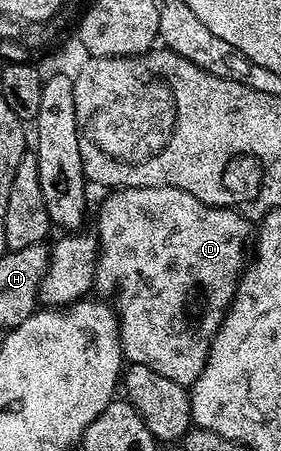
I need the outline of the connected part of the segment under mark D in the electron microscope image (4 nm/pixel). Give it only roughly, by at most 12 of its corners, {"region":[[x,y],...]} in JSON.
{"region":[[175,187],[97,213],[121,355],[192,387],[250,222]]}

